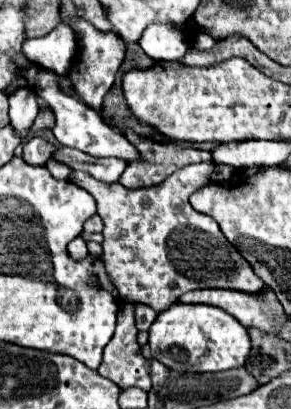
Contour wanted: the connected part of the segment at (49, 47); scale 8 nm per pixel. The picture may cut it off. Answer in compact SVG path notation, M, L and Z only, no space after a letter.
M59 24L51 34L43 38L29 38L23 44L23 52L27 60L39 64L43 68L51 68L57 74L65 74L75 58L77 42L75 34L69 26Z

